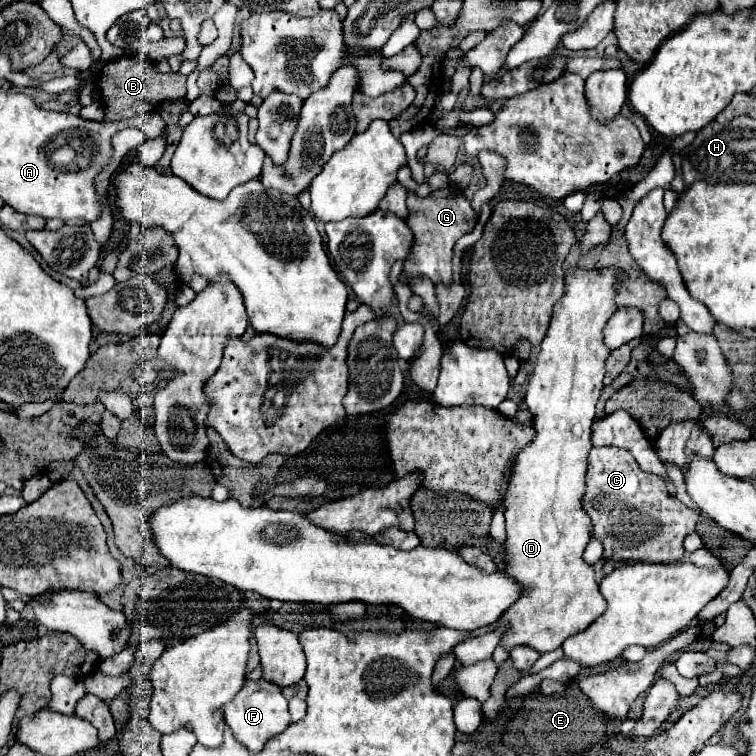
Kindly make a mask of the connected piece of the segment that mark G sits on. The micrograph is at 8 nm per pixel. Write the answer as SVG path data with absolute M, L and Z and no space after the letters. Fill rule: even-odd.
M447 187L431 191L427 197L419 197L417 193L409 191L407 209L409 209L409 215L405 221L411 227L415 241L413 241L413 247L411 247L407 259L405 259L399 281L403 285L409 285L407 281L417 279L417 277L425 277L425 279L431 279L433 285L451 287L453 285L453 261L451 261L453 259L453 245L465 233L475 229L475 225L479 223L477 213L473 211L473 207L469 205L469 201L465 199L463 193L449 191Z

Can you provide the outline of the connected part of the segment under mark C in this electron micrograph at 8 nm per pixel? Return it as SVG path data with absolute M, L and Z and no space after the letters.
M593 447L587 457L583 509L591 519L591 535L603 545L603 559L671 563L685 553L683 541L695 531L699 513L667 493L663 477L645 473L627 449Z

